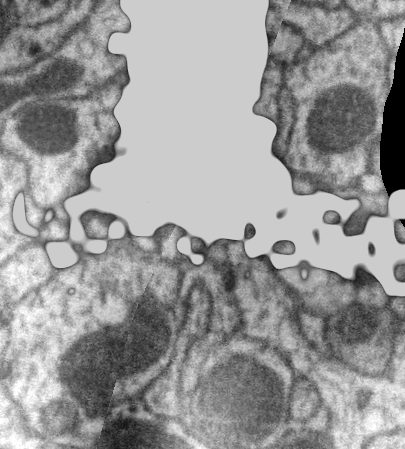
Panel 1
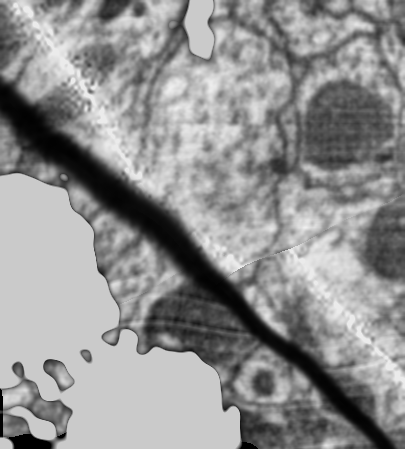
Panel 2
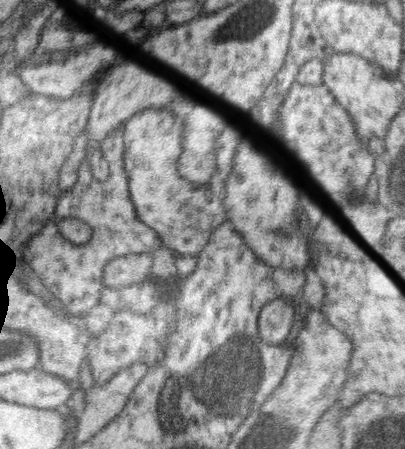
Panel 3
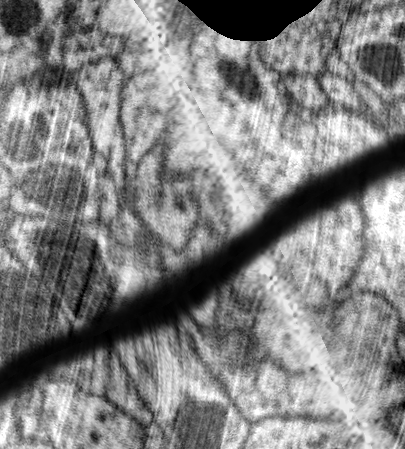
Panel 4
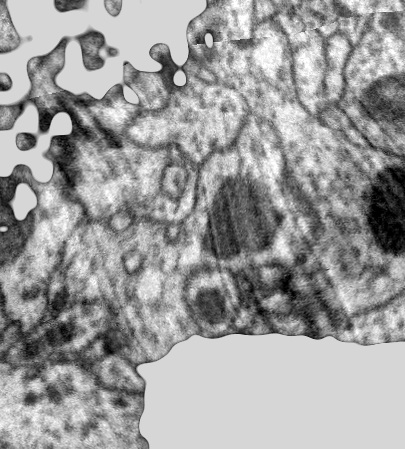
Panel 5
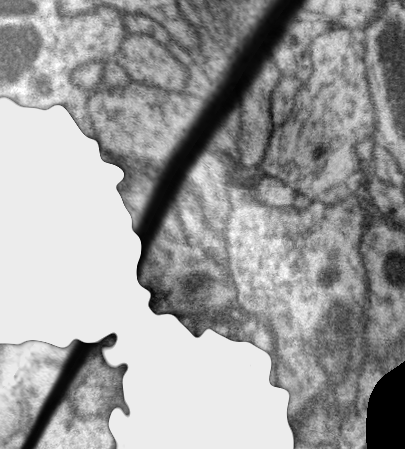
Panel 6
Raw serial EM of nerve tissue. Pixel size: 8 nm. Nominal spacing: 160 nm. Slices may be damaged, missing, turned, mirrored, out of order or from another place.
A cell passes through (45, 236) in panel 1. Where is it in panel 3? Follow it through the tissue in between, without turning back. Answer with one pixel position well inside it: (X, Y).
(106, 207)

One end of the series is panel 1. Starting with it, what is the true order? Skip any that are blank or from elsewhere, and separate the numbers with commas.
1, 2, 3, 4, 5, 6

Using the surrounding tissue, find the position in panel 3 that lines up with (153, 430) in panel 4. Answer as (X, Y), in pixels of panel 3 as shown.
(335, 423)

